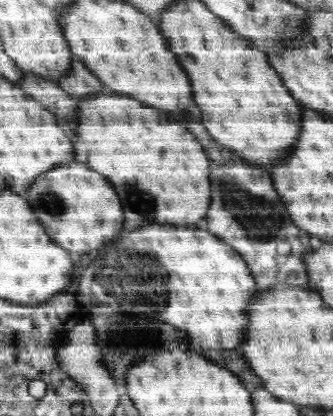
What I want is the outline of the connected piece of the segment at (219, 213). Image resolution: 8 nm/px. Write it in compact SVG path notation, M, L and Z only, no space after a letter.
M242 162L212 170L212 208L204 229L235 247L250 265L260 290L268 292L276 286L308 288L306 256L314 250L312 240L294 226L268 174L271 173L266 169L252 168Z

